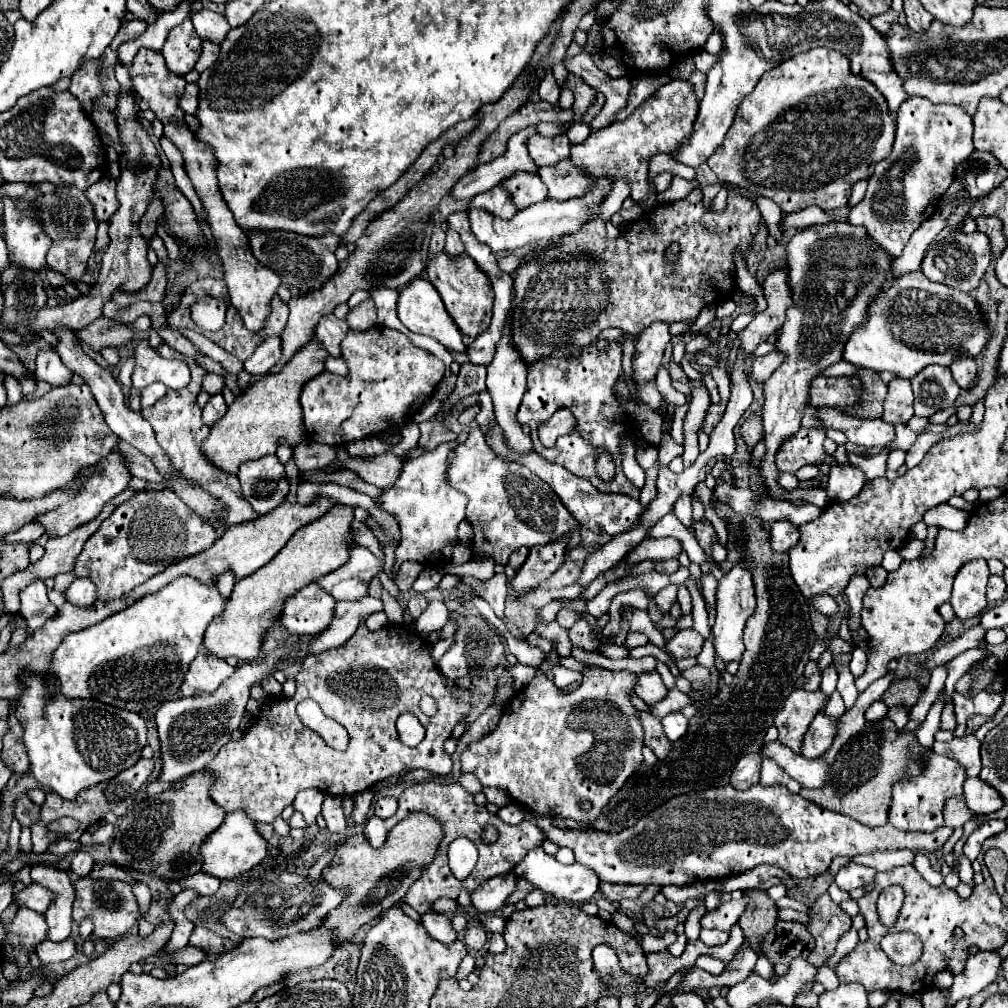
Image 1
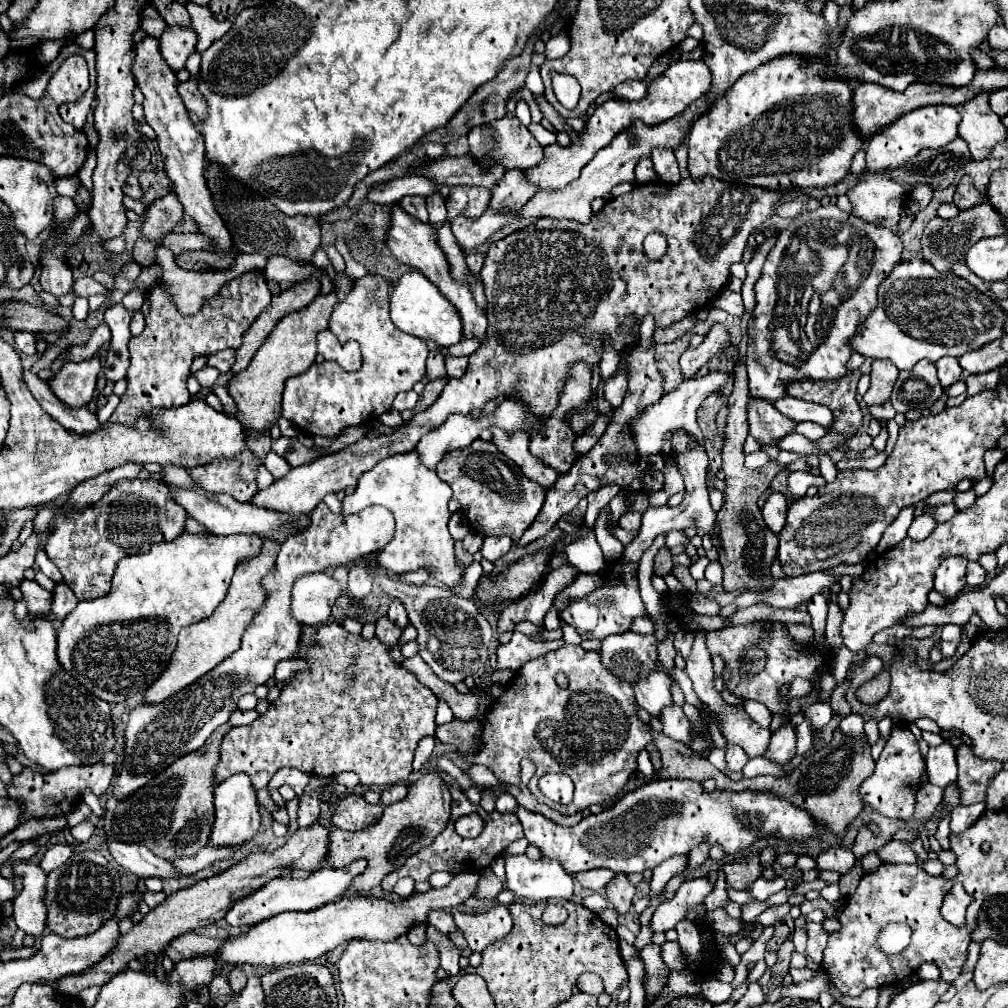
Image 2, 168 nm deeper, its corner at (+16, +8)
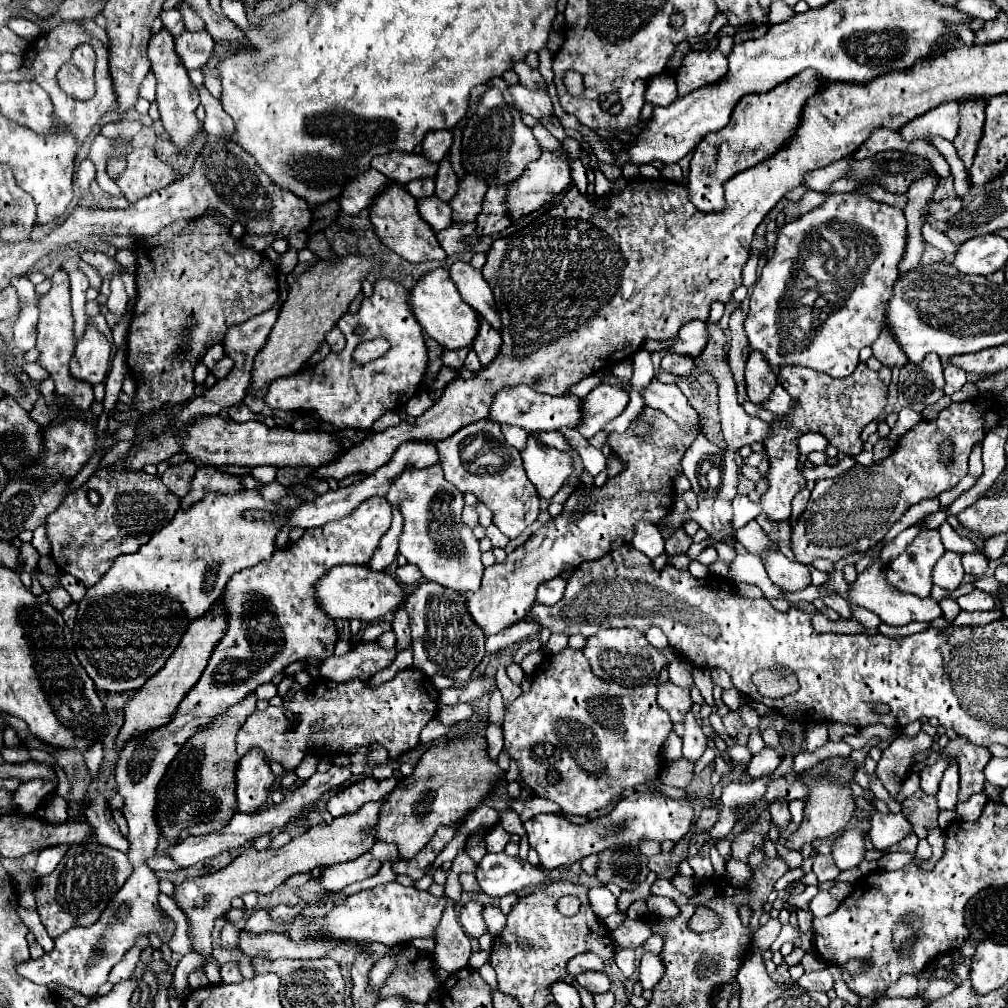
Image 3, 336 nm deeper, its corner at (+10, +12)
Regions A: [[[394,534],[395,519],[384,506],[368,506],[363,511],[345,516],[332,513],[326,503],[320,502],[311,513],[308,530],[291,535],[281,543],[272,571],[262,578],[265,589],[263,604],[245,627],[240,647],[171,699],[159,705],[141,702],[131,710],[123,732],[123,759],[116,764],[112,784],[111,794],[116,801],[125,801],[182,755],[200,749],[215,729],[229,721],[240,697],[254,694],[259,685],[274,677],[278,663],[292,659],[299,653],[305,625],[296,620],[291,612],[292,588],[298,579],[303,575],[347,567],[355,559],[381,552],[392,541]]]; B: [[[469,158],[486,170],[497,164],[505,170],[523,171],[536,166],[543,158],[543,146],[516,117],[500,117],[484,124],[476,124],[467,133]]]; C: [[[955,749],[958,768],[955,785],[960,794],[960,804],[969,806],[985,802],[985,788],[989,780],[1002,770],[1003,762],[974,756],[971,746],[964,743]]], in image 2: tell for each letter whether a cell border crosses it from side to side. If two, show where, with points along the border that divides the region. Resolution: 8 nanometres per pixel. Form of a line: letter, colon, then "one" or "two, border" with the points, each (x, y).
A: one
B: one
C: one

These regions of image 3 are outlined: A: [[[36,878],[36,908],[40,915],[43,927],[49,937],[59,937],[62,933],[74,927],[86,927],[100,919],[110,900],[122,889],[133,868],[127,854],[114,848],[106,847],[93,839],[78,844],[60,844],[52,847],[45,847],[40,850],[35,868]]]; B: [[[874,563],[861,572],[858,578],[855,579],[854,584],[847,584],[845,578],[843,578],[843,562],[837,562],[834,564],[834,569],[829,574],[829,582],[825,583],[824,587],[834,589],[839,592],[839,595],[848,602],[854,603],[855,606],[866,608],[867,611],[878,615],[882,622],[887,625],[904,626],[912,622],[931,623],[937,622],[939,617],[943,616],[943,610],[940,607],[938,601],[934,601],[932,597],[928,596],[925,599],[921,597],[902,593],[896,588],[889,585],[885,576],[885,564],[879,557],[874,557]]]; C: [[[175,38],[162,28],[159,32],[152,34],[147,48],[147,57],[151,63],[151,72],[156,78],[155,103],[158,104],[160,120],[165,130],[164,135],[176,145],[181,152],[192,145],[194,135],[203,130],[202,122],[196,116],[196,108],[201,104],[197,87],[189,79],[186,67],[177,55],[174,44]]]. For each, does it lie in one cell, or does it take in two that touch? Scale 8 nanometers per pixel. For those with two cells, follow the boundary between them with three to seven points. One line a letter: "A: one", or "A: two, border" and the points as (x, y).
A: two, border (71, 844), (57, 865), (48, 874), (36, 879)
B: one
C: one

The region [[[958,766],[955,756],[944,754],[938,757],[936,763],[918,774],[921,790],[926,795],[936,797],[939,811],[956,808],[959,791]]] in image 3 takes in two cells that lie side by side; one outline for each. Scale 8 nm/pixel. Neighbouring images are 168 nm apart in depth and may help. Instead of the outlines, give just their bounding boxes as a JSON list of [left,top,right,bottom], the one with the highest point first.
[[920,755,956,795],[935,763,959,811]]

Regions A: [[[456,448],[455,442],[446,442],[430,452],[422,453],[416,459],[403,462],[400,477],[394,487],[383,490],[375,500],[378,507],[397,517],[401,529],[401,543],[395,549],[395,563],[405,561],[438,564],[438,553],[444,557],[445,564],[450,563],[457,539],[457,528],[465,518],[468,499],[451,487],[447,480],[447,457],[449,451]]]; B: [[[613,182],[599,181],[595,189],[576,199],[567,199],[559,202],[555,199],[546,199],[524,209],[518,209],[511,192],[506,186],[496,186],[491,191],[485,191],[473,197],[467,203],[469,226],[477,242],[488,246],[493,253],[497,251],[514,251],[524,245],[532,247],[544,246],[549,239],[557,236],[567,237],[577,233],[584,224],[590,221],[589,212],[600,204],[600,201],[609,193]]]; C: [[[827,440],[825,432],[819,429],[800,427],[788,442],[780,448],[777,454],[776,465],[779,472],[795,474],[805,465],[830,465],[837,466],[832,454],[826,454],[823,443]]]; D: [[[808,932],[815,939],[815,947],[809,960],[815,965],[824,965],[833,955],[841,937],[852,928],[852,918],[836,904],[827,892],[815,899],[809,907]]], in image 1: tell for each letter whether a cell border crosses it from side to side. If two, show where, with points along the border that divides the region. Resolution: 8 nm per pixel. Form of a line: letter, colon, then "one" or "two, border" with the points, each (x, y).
A: one
B: two, border (468, 208), (485, 208), (495, 216), (507, 219), (519, 209)
C: one
D: one

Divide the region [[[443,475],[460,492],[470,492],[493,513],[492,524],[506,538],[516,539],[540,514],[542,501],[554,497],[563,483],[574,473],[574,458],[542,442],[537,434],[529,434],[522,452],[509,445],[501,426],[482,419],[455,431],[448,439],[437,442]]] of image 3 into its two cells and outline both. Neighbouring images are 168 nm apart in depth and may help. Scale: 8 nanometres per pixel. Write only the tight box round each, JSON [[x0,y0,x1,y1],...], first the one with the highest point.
[[437,419,541,539],[521,434,574,501]]

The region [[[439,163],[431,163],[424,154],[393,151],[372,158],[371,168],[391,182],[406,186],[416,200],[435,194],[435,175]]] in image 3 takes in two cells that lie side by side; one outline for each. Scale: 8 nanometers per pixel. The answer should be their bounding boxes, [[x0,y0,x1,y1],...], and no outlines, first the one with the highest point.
[[371,151,439,186],[406,178,435,200]]

